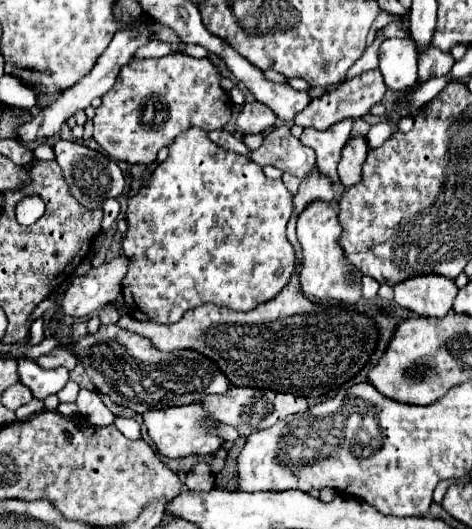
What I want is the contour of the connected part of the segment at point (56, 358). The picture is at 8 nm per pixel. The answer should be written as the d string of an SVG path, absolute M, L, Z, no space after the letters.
M54 348L50 354L40 356L36 360L36 364L40 368L58 368L58 366L64 366L68 370L72 370L76 366L76 362L78 362L76 356L72 352L68 352L68 350L64 350L64 348Z

